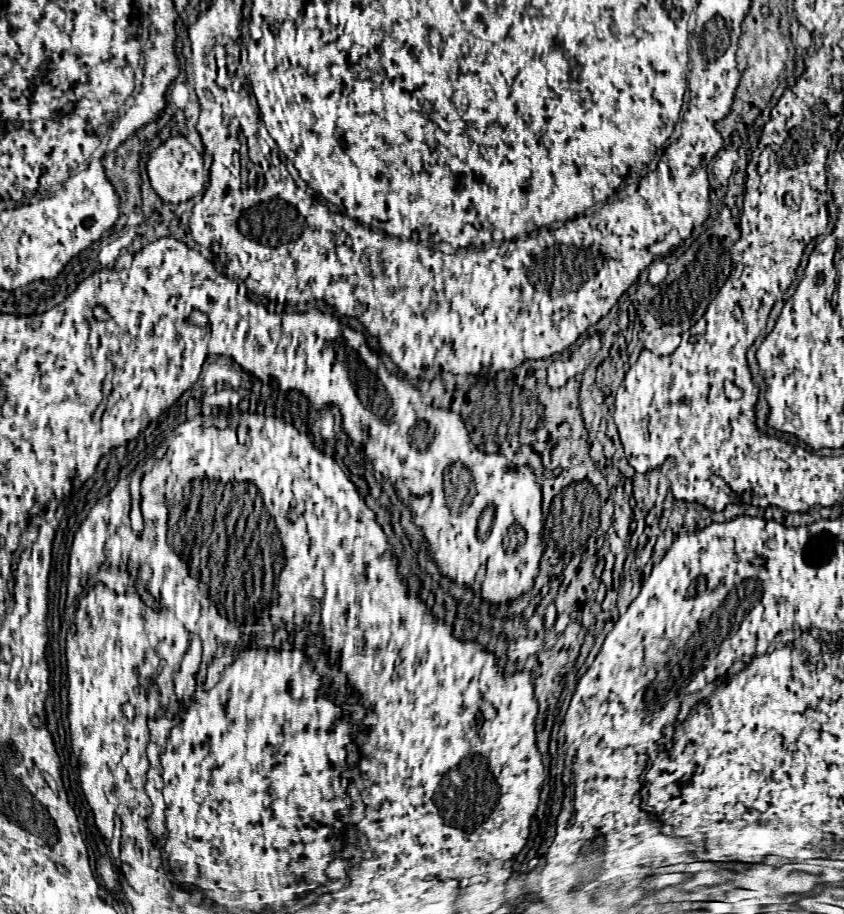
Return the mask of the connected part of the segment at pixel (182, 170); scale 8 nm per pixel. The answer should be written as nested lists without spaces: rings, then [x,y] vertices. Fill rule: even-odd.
[[[183,136],[169,138],[165,144],[161,144],[153,152],[153,156],[147,162],[147,174],[149,174],[151,186],[159,194],[159,198],[163,202],[171,202],[171,204],[187,202],[187,200],[199,196],[203,192],[203,184],[205,184],[203,156]]]

